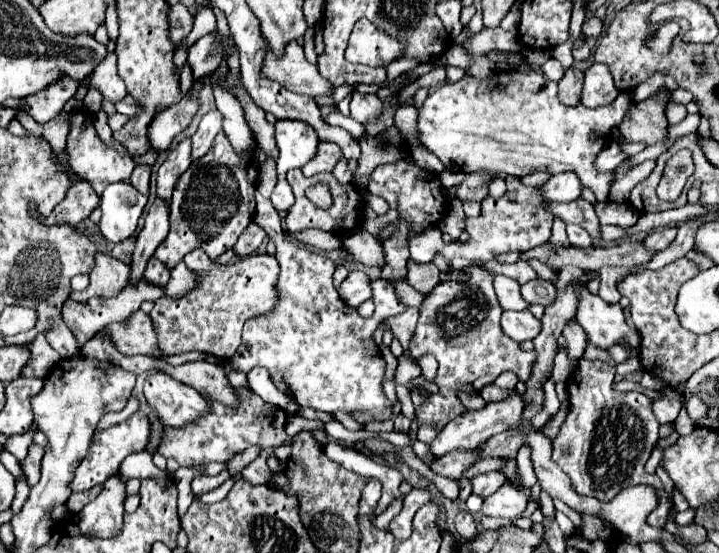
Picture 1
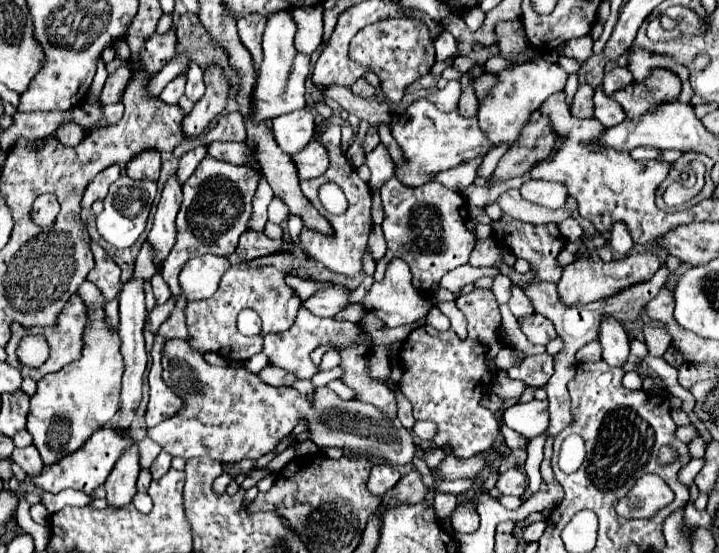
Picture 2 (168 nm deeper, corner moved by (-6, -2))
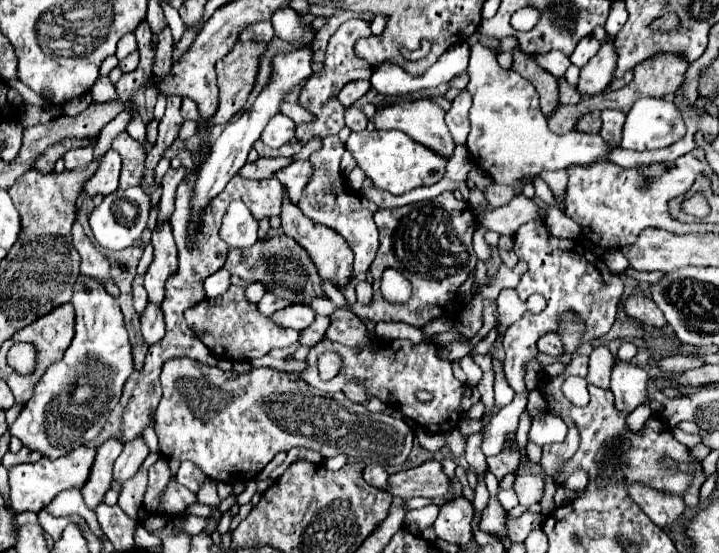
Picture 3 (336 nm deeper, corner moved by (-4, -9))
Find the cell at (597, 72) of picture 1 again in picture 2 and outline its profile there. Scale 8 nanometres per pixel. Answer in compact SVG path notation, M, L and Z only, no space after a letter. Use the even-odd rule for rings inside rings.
M603 89L595 91L595 119L599 119L605 127L613 127L625 119L621 105L605 95Z

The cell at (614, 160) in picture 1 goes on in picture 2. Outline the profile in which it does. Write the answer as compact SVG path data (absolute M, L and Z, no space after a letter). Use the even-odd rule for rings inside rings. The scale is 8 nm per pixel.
M637 147L635 151L631 151L631 157L637 159L637 161L643 161L643 159L659 159L661 157L661 151L659 149L653 149L653 147Z

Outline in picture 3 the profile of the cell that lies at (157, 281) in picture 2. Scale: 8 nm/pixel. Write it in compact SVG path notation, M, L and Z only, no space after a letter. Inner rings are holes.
M149 302L145 312L141 314L141 332L147 344L155 344L165 334L165 316L161 312L159 304Z

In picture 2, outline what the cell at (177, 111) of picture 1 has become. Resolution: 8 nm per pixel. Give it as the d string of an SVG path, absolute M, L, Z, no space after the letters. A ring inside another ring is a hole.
M209 63L205 69L205 97L195 103L193 111L183 119L183 133L187 137L201 135L209 123L225 109L229 95L229 81L217 63Z

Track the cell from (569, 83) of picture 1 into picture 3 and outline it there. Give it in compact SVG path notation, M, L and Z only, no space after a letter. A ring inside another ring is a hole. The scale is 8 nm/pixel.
M589 112L585 116L581 116L575 124L575 130L577 132L599 132L601 130L601 118L599 118L599 112Z

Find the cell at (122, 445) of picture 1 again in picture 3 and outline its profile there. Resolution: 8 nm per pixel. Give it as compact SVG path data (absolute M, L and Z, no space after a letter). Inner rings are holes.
M79 446L73 452L57 458L57 460L49 460L49 458L41 458L35 464L17 464L9 470L9 484L11 484L11 506L13 512L23 512L23 510L31 510L31 512L39 512L41 508L45 508L59 492L63 490L71 490L77 488L81 490L85 486L85 482L89 480L91 474L91 466L95 460L97 450L91 446Z

